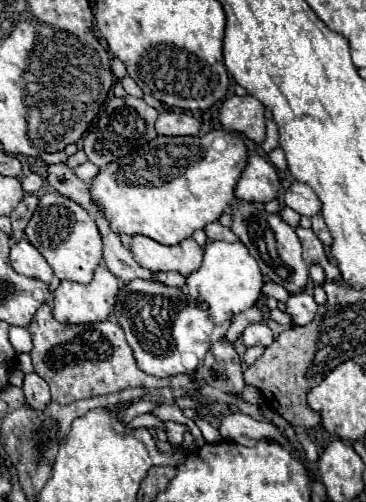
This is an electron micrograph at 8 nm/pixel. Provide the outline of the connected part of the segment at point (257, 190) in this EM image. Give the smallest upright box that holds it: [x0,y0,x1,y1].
[236,155,280,203]

